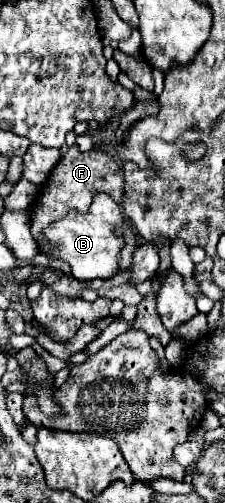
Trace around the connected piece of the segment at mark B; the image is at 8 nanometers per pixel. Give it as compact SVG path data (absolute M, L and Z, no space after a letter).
M98 193L90 207L88 213L78 213L78 211L70 211L66 217L50 223L48 227L44 227L42 237L48 243L48 247L38 245L40 253L52 257L52 259L60 259L64 263L70 265L70 273L80 279L80 281L92 281L92 279L108 279L112 275L118 273L118 255L120 255L120 237L114 235L114 227L120 225L122 219L122 211L118 207L118 203L108 197L106 193Z

